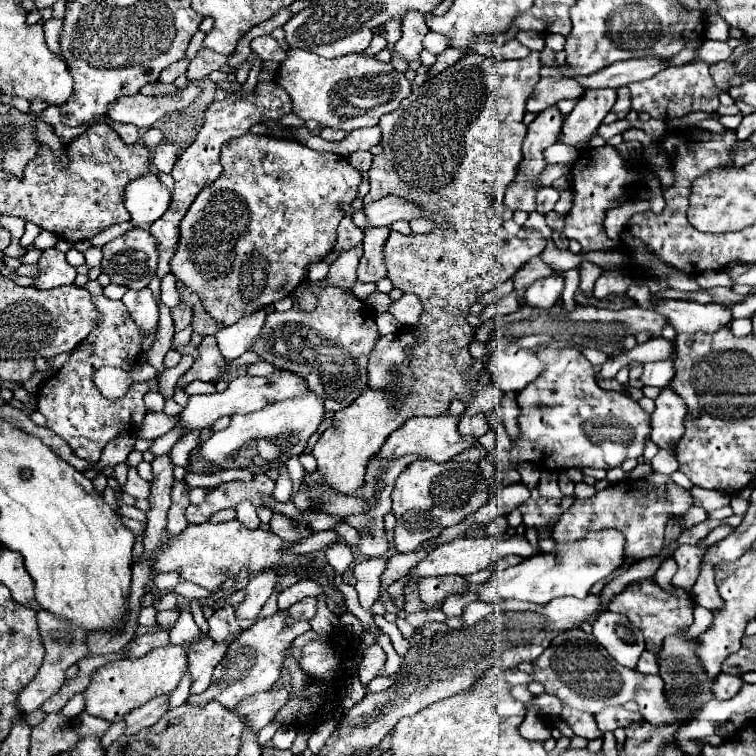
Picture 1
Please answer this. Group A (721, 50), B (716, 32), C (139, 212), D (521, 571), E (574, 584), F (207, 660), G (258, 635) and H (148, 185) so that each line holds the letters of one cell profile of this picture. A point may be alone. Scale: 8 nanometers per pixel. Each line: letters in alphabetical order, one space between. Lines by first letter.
A
B
C H
D E
F
G

